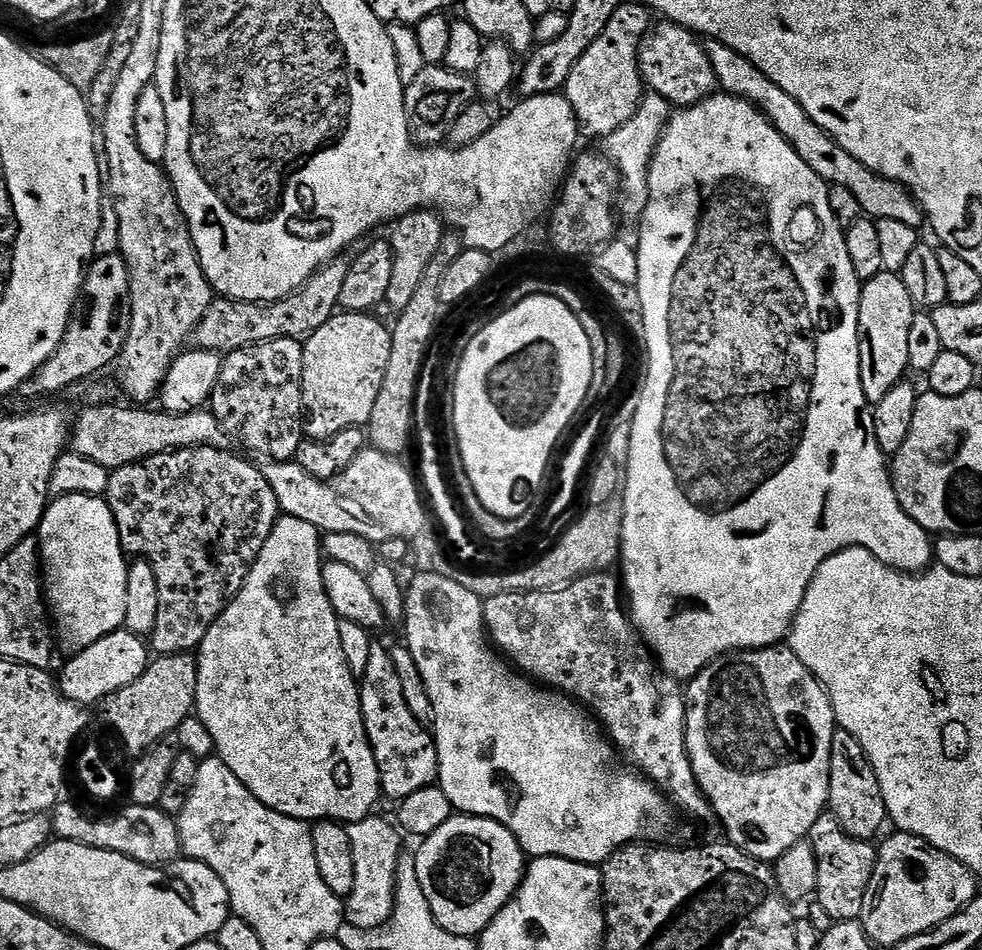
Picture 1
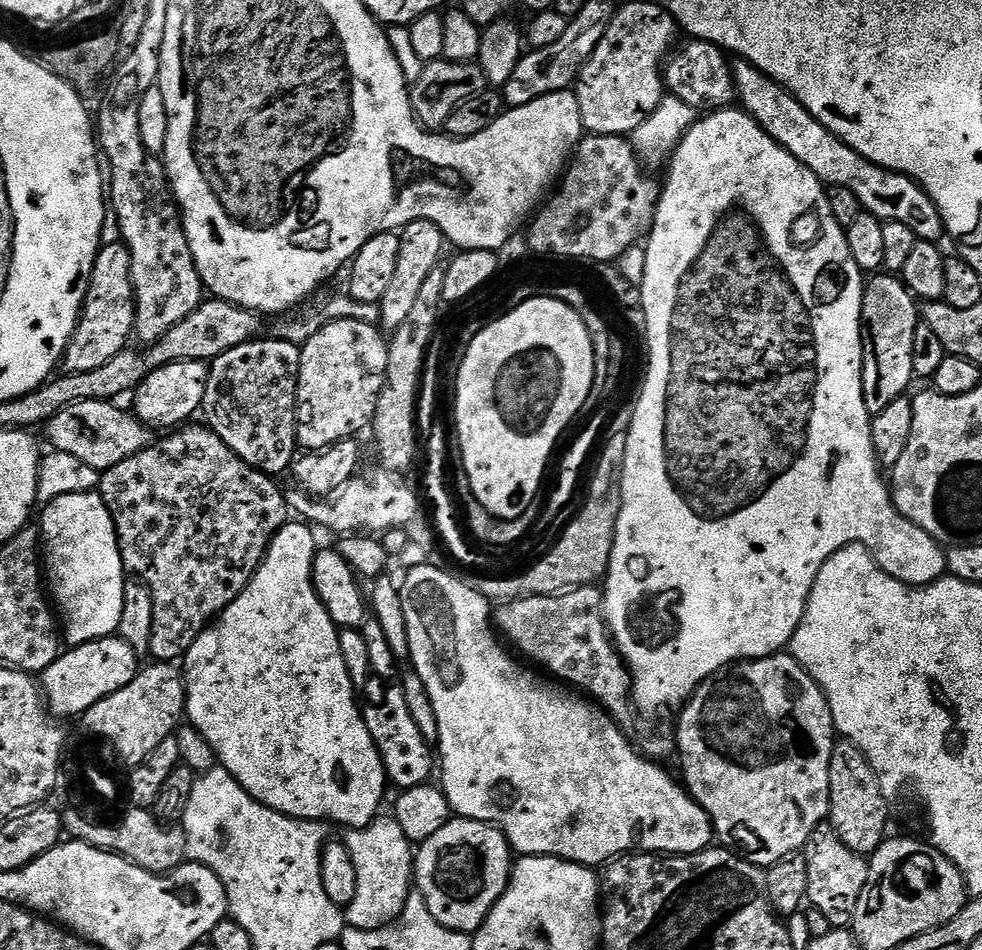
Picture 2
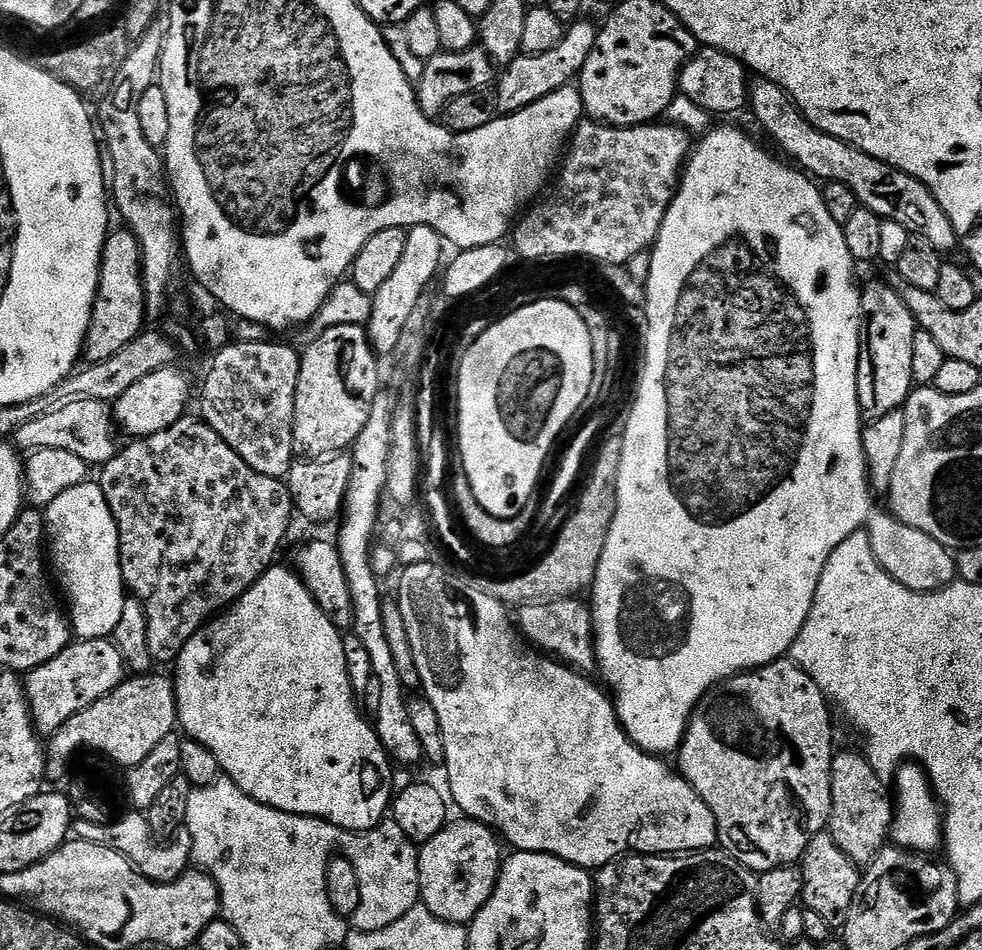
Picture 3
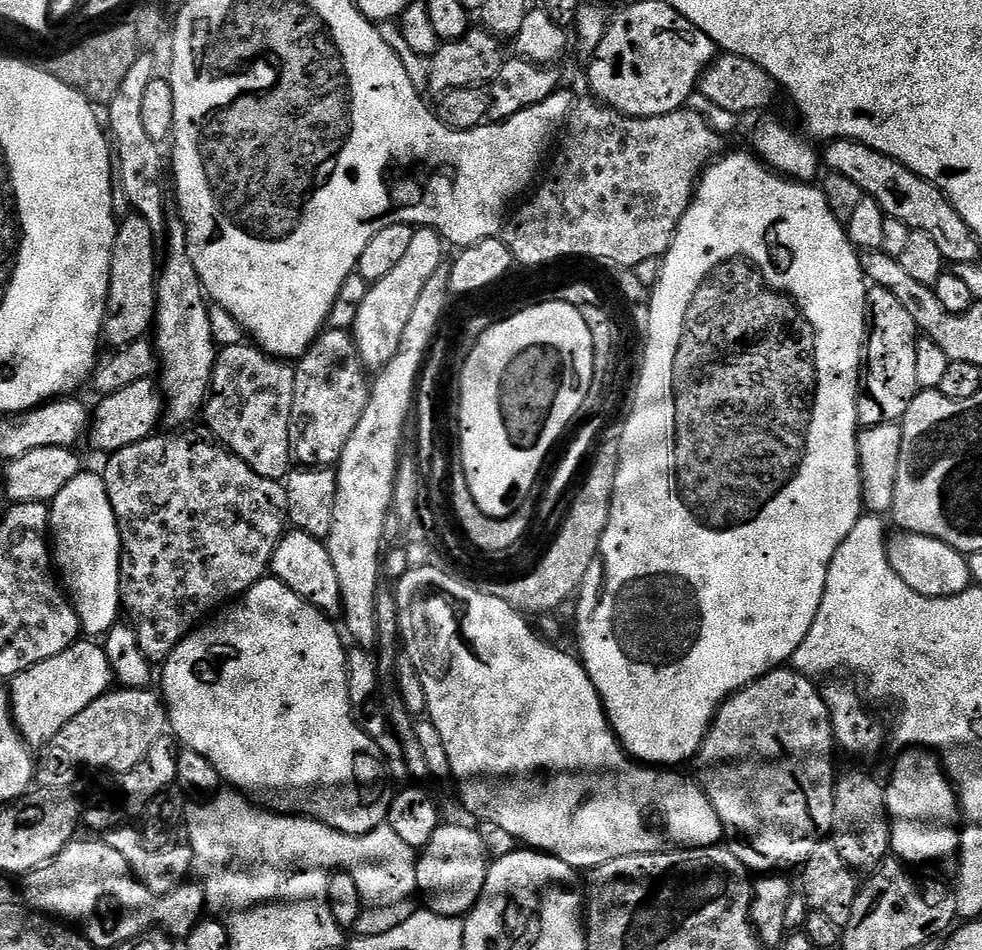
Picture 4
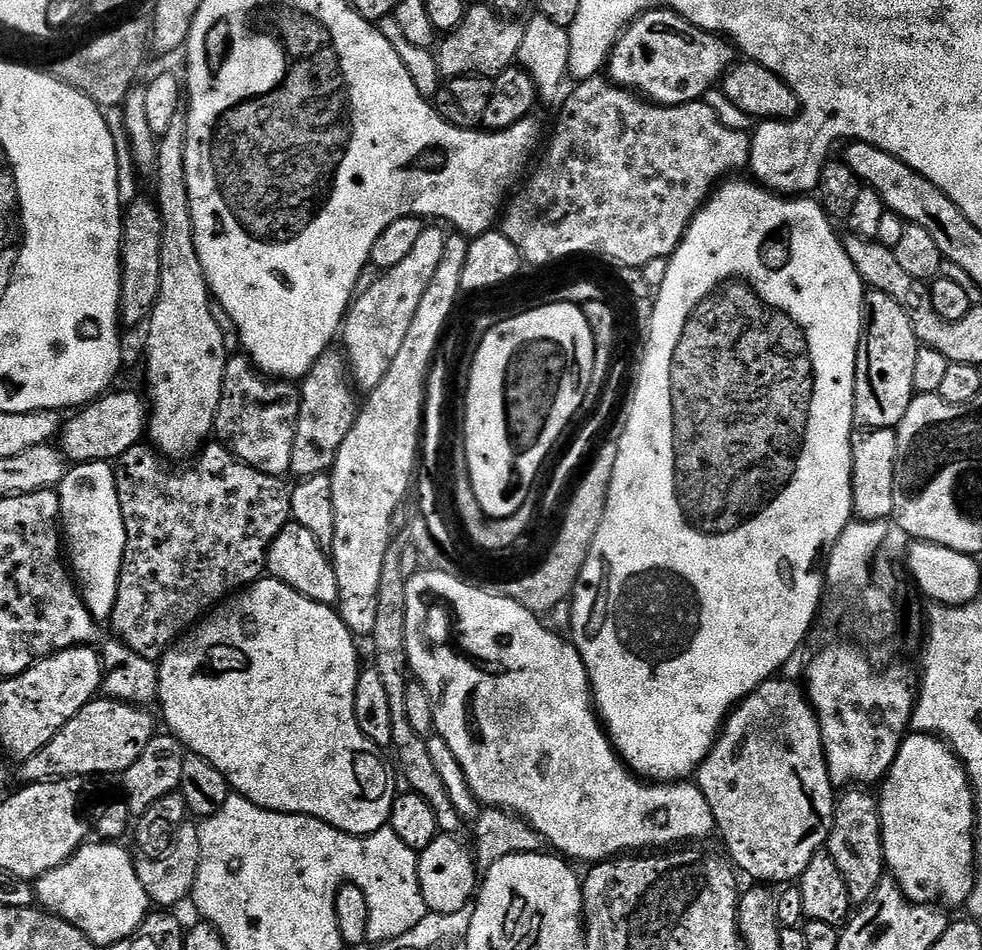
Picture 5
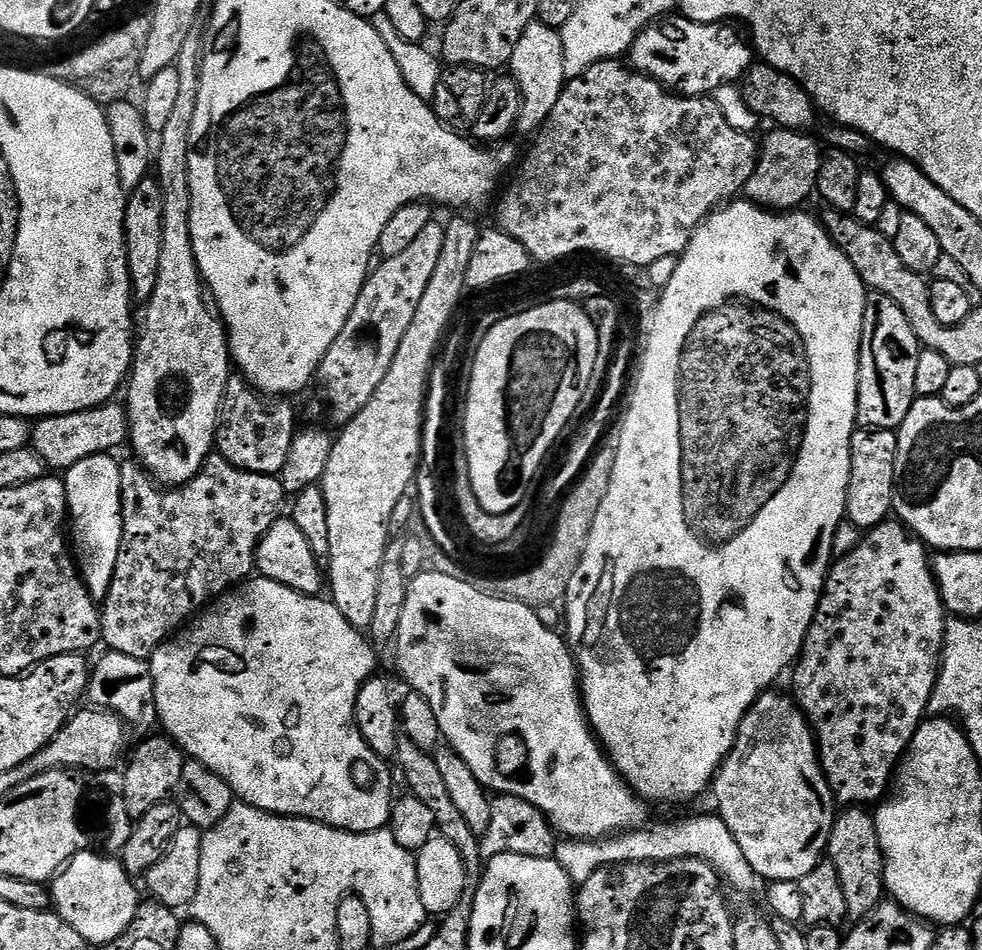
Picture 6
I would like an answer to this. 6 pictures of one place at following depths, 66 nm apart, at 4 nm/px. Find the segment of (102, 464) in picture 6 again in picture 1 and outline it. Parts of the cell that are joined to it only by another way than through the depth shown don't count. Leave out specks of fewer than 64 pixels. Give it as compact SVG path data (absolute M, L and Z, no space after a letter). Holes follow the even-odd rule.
M86 494L57 496L44 509L38 529L42 591L54 625L54 636L68 654L80 652L86 646L98 642L106 634L124 628L126 614L126 559L116 515L110 510L107 499Z

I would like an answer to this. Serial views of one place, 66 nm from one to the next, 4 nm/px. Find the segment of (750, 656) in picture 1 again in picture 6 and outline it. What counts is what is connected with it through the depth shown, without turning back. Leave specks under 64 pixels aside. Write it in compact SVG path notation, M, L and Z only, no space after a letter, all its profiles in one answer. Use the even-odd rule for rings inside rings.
M769 690L760 695L742 718L734 746L720 764L710 785L710 792L716 795L715 811L724 819L743 857L760 878L765 882L799 882L825 859L838 808L828 780L824 777L820 754L816 751L816 737L808 725L808 719L791 695L783 696L776 691Z

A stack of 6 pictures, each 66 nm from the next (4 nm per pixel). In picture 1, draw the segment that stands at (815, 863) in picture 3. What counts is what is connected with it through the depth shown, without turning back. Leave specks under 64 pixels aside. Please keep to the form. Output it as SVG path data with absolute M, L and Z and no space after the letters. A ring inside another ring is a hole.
M831 814L820 816L808 831L806 839L812 845L814 858L818 860L815 903L820 904L826 914L830 914L833 922L859 920L862 898L866 898L866 886L870 886L870 878L874 874L877 845L846 834L846 830L842 830L842 826Z

